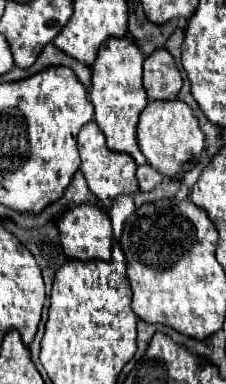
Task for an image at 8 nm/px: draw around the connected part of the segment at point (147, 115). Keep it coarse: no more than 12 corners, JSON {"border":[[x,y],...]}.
{"border":[[180,99],[148,101],[136,139],[164,177],[196,165],[204,133]]}

